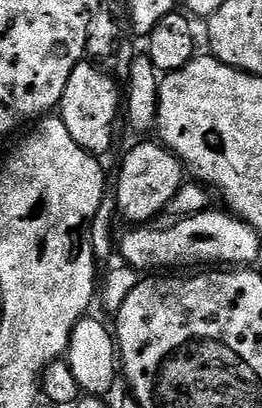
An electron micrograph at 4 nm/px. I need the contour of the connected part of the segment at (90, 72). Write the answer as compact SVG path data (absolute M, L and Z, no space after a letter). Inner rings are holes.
M89 61L78 63L76 69L72 69L72 77L68 77L68 85L64 85L60 104L60 118L64 125L68 125L72 141L76 141L76 145L95 157L102 157L113 145L114 131L110 126L120 119L120 87L110 75L109 77Z

